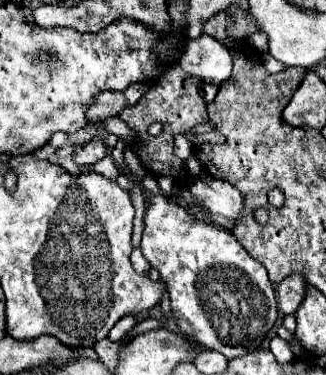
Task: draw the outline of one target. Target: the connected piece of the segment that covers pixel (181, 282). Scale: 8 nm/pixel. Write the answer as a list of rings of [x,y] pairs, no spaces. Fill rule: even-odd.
[[[152,195],[148,197],[148,211],[144,215],[146,227],[142,233],[140,249],[150,265],[160,273],[162,281],[166,283],[172,315],[180,327],[180,331],[188,337],[194,337],[204,349],[216,349],[228,359],[242,357],[250,349],[258,349],[260,343],[266,339],[270,327],[278,319],[278,301],[268,279],[268,273],[262,263],[246,253],[246,249],[236,241],[236,237],[212,223],[204,223],[194,219],[186,213],[184,207],[176,205],[174,201]]]

